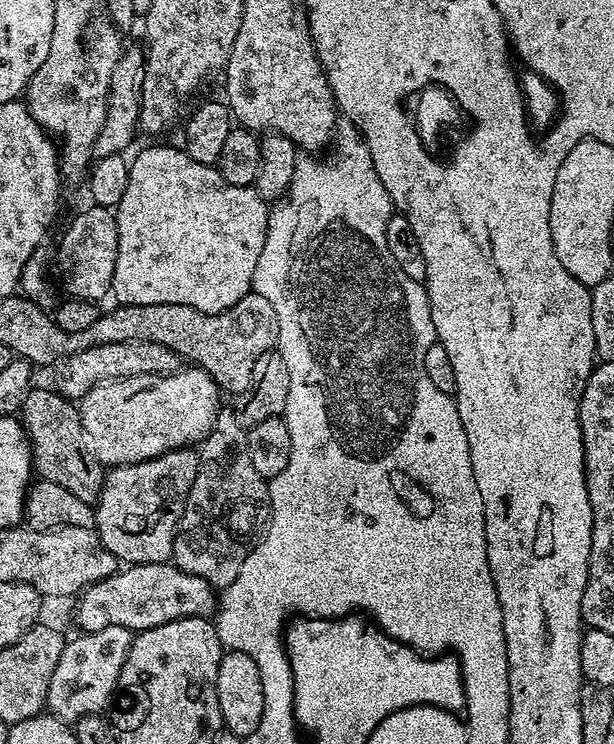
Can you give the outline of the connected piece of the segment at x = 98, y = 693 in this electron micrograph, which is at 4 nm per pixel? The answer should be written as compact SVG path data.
M106 626L106 630L94 630L76 634L69 639L62 650L62 658L58 658L58 666L54 670L54 678L50 678L50 690L48 691L47 711L51 715L65 722L75 722L83 716L94 716L103 713L104 707L109 707L116 691L116 683L122 674L122 666L128 657L128 651L132 645L134 633L122 626Z

